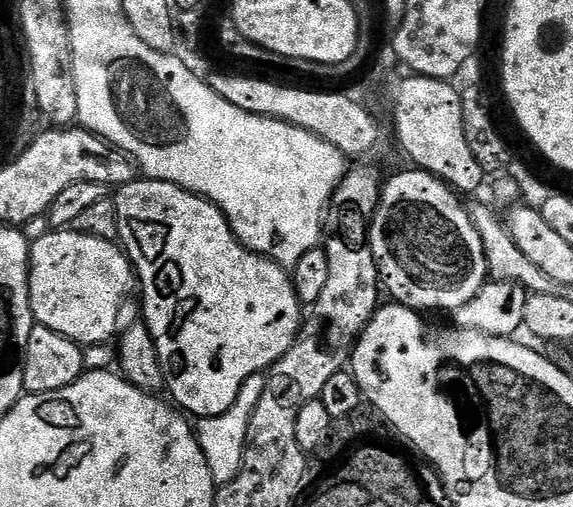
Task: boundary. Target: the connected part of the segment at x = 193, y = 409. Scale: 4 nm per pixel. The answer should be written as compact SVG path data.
M138 178L129 184L122 184L116 189L115 203L119 214L119 234L117 240L133 261L134 269L138 273L145 272L145 317L143 323L149 330L149 337L155 342L155 350L159 350L159 362L163 366L165 375L165 387L172 403L178 409L184 410L190 417L204 418L207 416L222 416L239 398L239 390L243 390L243 382L247 378L268 373L287 350L296 342L303 327L303 301L298 293L297 286L293 282L292 275L287 271L286 265L276 264L268 256L260 256L259 253L251 251L243 241L233 232L229 219L217 205L197 196L194 192L188 192L179 187L178 184L163 182L162 180L151 180Z

